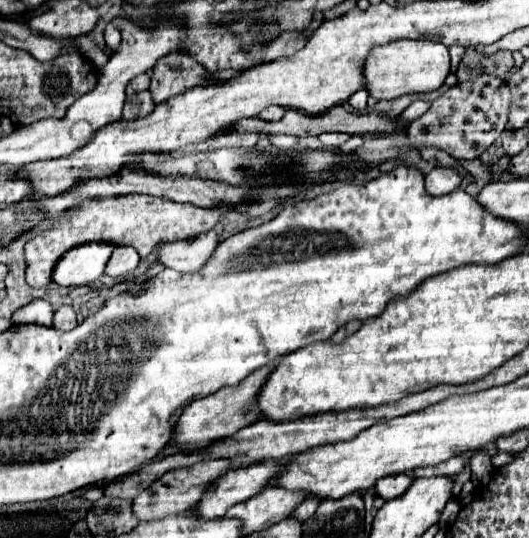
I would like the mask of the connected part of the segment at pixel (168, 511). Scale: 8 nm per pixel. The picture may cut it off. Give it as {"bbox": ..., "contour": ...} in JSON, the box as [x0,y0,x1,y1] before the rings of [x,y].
{"bbox":[132,459,230,521],"contour":[[[212,459],[212,461],[202,461],[196,463],[192,467],[186,469],[176,469],[176,471],[168,471],[166,475],[162,475],[158,481],[154,481],[148,489],[144,489],[134,501],[132,501],[132,509],[136,519],[140,521],[156,521],[156,519],[164,519],[168,515],[178,515],[188,511],[190,507],[194,507],[202,493],[210,487],[210,483],[214,483],[222,473],[226,473],[226,469],[230,467],[228,459]]]}

